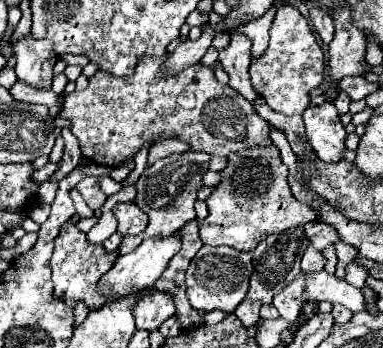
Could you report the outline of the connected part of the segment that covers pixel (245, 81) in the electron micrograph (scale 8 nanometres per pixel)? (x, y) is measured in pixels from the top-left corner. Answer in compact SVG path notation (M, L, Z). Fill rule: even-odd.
M243 33L231 35L231 43L227 49L219 51L219 61L229 75L229 85L239 91L249 101L257 99L257 91L251 85L249 65L251 65L251 39Z

